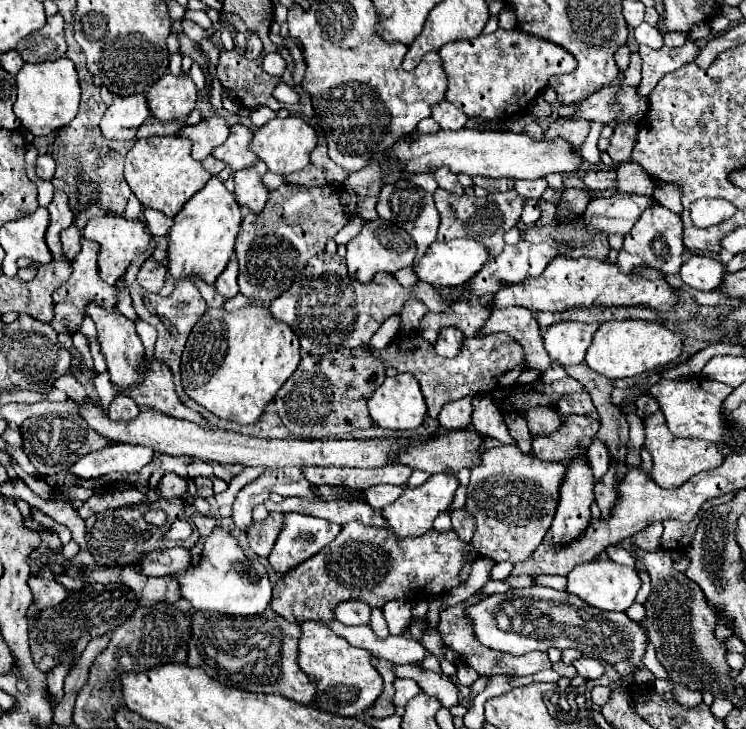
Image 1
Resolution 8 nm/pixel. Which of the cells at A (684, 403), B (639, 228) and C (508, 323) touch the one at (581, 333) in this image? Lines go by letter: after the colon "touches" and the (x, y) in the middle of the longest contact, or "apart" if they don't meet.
A: apart
B: apart
C: touches (542, 344)

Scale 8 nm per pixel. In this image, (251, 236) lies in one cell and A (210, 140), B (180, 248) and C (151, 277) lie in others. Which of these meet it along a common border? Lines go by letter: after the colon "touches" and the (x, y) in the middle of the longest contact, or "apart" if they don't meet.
A: apart
B: touches (237, 232)
C: apart

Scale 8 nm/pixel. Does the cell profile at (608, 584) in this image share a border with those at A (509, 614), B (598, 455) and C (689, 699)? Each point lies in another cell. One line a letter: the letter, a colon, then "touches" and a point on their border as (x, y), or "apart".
A: touches (593, 605)
B: apart
C: apart

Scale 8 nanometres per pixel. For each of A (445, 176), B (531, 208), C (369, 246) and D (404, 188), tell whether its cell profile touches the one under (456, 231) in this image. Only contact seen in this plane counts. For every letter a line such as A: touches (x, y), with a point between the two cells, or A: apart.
A: touches (450, 191)
B: touches (523, 208)
C: apart
D: touches (438, 214)

